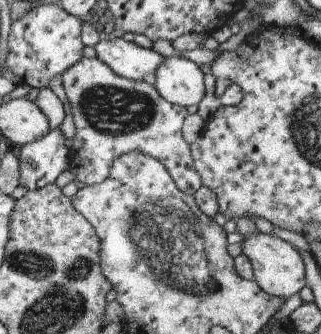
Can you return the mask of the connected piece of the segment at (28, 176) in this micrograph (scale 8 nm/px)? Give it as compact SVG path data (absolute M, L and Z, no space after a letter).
M62 126L48 130L45 137L16 148L19 181L27 190L52 183L59 173L69 168L69 149L63 144Z

